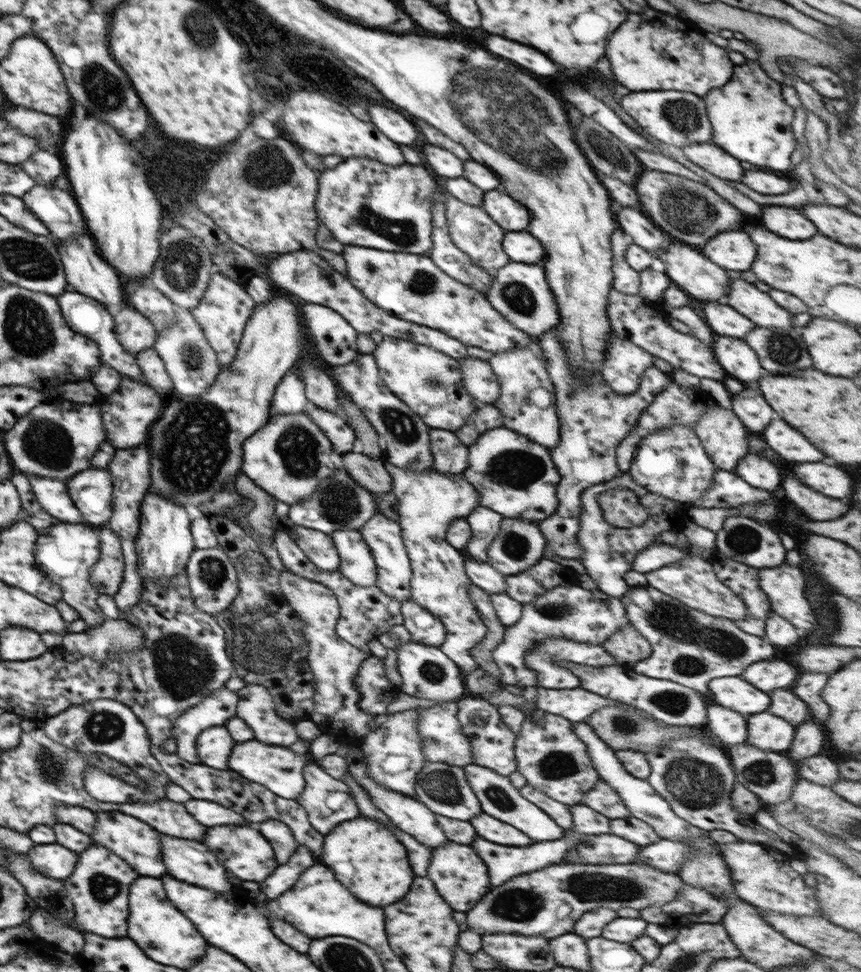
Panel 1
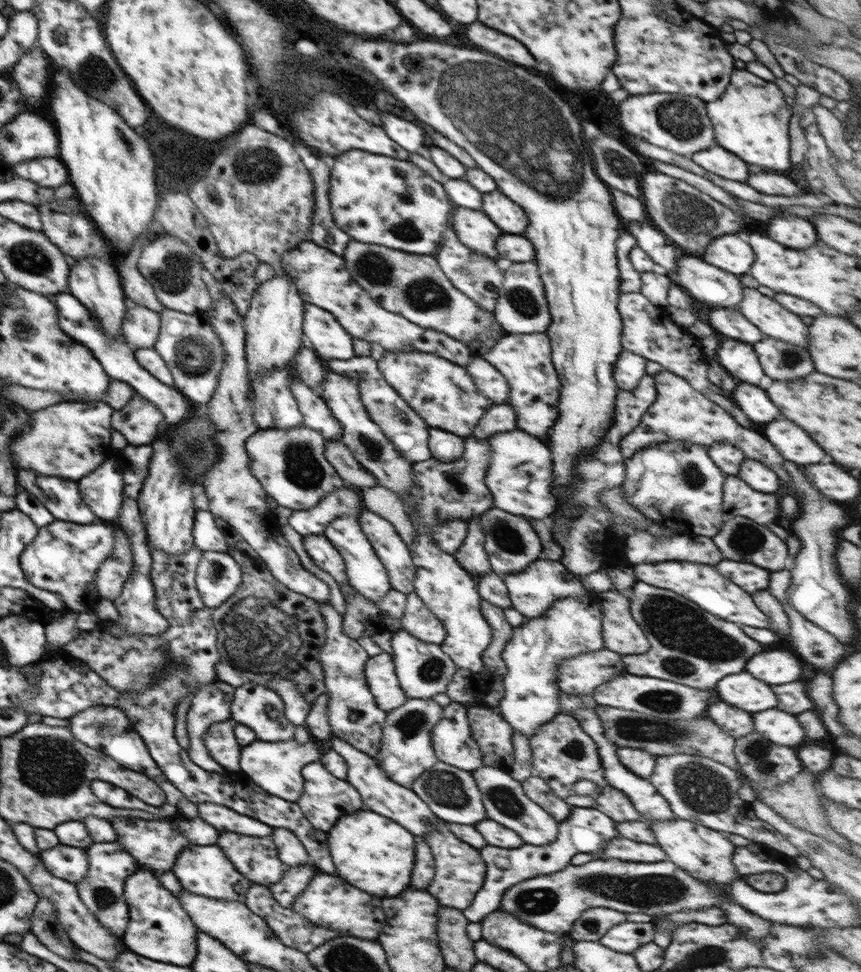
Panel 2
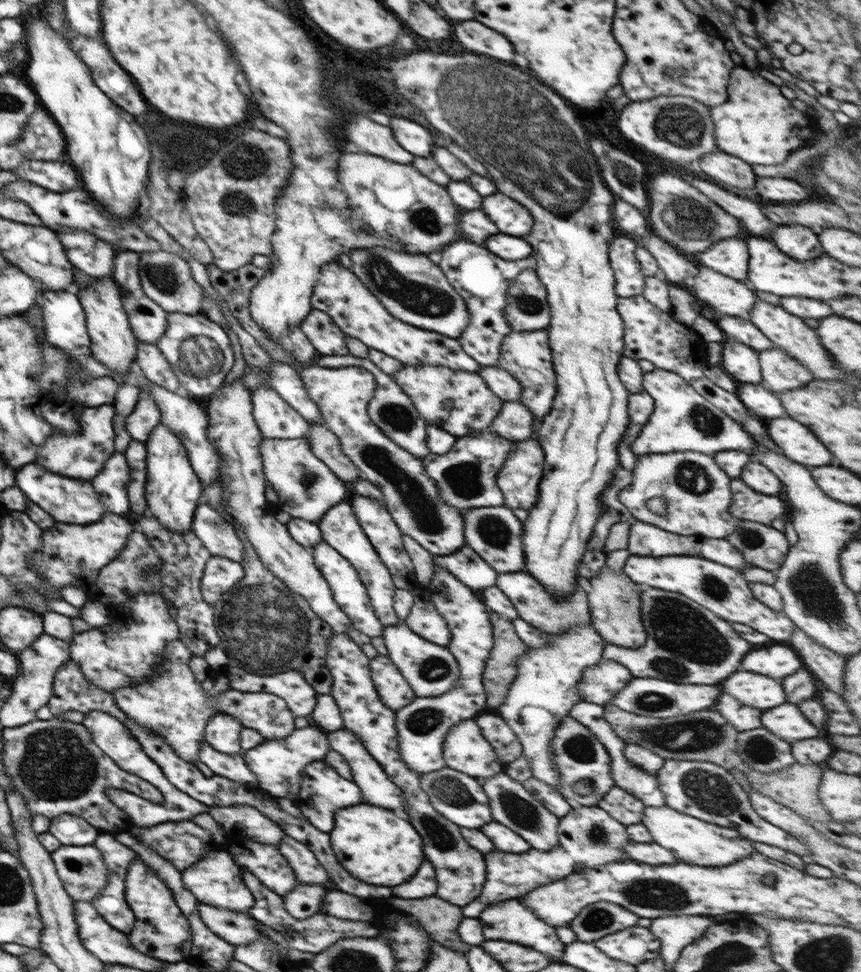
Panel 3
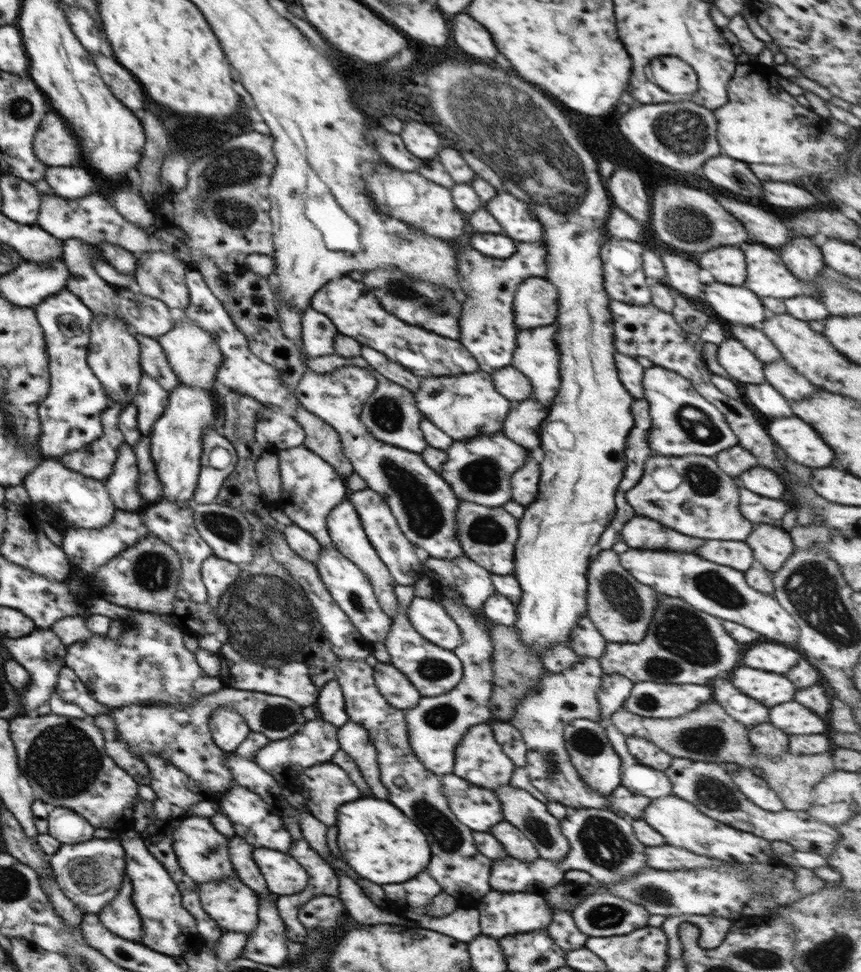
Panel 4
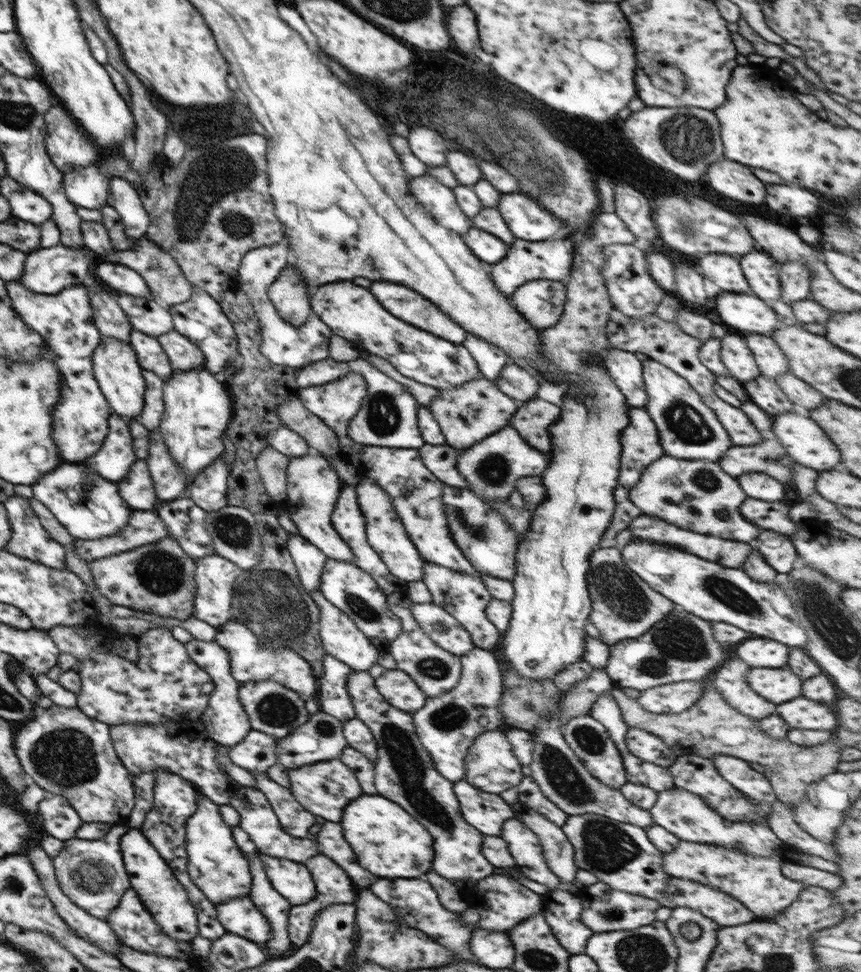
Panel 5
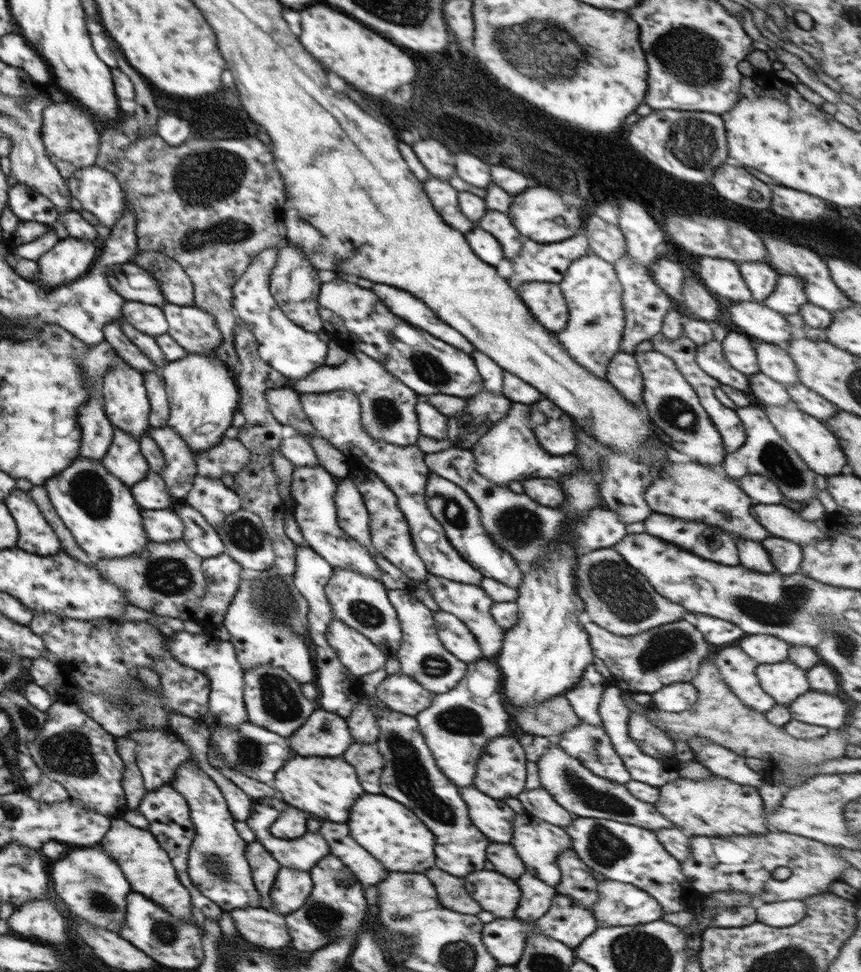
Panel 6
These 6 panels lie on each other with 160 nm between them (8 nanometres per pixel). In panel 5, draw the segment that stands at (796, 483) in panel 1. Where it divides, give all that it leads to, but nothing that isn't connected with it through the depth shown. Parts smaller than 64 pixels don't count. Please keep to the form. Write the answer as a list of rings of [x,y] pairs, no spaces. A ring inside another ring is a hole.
[[[651,359],[641,362],[641,364],[648,396],[644,410],[657,426],[658,436],[660,436],[659,443],[662,444],[664,452],[674,458],[686,456],[686,460],[718,462],[726,450],[732,446],[732,442],[730,442],[730,436],[726,434],[726,430],[722,428],[722,424],[718,422],[716,413],[700,399],[684,377]]]

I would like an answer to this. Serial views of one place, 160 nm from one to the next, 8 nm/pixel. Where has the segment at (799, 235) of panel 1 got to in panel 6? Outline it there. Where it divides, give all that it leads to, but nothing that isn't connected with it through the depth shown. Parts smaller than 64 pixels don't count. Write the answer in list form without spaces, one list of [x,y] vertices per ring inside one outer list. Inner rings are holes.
[[[780,276],[778,286],[766,300],[766,306],[780,314],[796,314],[802,304],[806,304],[806,292],[798,278],[794,276]]]

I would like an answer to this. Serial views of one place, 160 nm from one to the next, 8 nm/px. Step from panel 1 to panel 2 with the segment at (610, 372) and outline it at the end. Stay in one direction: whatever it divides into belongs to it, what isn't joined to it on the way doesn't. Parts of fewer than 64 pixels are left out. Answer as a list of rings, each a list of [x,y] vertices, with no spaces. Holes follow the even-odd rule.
[[[623,350],[614,364],[613,377],[616,385],[621,390],[634,391],[646,374],[646,363],[642,356]]]

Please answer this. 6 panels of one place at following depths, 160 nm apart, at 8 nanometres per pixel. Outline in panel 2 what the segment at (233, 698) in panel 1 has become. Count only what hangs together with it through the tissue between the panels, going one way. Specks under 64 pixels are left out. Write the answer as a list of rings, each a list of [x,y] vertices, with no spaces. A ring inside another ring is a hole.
[[[216,680],[203,684],[194,693],[186,715],[190,760],[208,772],[227,774],[228,771],[214,760],[204,742],[209,726],[231,718],[231,702],[235,687],[230,683]]]

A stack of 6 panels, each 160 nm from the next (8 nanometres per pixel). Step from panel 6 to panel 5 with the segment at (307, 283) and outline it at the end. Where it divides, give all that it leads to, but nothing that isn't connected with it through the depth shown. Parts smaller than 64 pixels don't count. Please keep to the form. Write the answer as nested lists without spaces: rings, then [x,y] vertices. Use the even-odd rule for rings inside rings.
[[[289,268],[269,286],[268,296],[278,314],[294,327],[302,327],[312,314],[308,296],[312,290],[295,268]]]

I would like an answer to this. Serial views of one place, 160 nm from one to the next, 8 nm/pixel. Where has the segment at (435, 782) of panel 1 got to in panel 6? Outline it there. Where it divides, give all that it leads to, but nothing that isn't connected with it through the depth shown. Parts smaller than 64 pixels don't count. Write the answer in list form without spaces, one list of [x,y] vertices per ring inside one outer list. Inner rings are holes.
[[[473,785],[459,787],[459,793],[468,806],[472,824],[492,842],[510,842],[512,824],[517,814],[502,799],[489,797]]]

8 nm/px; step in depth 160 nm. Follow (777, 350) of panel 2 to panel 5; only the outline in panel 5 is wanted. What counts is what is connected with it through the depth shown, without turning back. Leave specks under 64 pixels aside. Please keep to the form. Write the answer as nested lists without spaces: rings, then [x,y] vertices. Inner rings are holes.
[[[791,372],[779,374],[776,378],[773,378],[773,381],[778,384],[778,387],[786,394],[790,402],[800,404],[808,410],[820,406],[826,400],[818,390],[812,390],[812,386],[809,386],[801,378],[794,376]]]

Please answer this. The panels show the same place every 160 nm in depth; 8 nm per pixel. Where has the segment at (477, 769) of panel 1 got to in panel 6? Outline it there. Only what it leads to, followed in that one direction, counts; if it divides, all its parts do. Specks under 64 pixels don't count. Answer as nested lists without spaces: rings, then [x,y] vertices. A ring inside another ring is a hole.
[[[562,851],[557,858],[561,880],[555,889],[565,897],[576,900],[578,904],[590,908],[597,900],[598,883],[592,869],[579,859],[575,851]]]

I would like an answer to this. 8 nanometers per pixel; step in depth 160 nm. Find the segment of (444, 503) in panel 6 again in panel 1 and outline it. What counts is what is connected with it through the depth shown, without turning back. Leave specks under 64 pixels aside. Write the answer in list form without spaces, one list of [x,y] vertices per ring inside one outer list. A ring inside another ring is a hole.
[[[504,518],[492,546],[488,546],[487,563],[505,577],[534,566],[543,557],[546,539],[536,522]]]

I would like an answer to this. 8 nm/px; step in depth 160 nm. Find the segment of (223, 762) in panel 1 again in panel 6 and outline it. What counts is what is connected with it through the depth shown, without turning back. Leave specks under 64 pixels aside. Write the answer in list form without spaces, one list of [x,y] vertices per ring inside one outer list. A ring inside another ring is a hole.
[[[183,630],[170,637],[168,644],[172,656],[178,662],[190,668],[194,667],[210,679],[209,709],[203,720],[208,726],[219,724],[219,726],[236,727],[249,722],[243,699],[245,671],[240,666],[234,645],[230,641],[218,639],[212,634],[190,634]]]

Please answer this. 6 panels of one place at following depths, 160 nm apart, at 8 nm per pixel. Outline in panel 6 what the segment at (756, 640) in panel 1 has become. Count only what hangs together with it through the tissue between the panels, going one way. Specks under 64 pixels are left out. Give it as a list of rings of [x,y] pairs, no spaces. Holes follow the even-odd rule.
[[[583,619],[583,626],[596,657],[601,658],[611,672],[611,683],[628,693],[658,692],[663,686],[675,682],[691,682],[698,674],[702,660],[710,654],[708,642],[686,620],[670,622],[631,637],[608,632],[590,619]]]

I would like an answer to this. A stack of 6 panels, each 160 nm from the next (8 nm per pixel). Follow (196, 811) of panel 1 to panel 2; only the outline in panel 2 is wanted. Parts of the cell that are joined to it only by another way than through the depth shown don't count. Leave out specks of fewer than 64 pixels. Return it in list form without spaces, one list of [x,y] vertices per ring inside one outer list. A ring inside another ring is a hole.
[[[198,804],[198,816],[202,820],[206,820],[210,826],[214,826],[216,830],[232,830],[238,834],[246,834],[246,836],[258,836],[258,838],[268,838],[272,836],[274,828],[264,825],[264,823],[242,816],[226,806],[216,806],[216,804]]]

